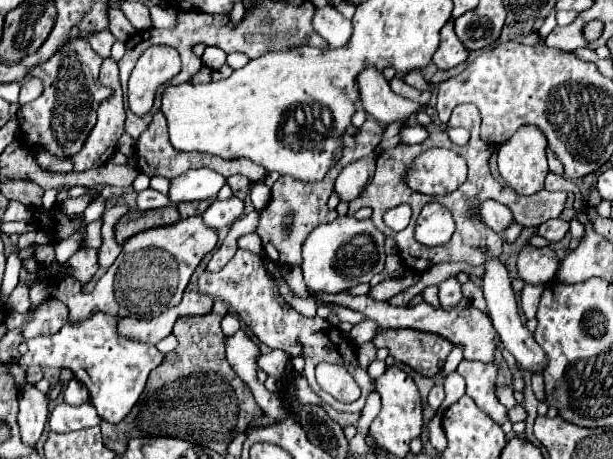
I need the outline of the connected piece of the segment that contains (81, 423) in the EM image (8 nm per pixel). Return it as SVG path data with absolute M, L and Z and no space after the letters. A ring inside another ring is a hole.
M85 402L81 406L69 406L69 404L57 404L49 414L49 428L53 432L71 432L81 430L85 426L97 426L101 418L97 416L95 408Z

